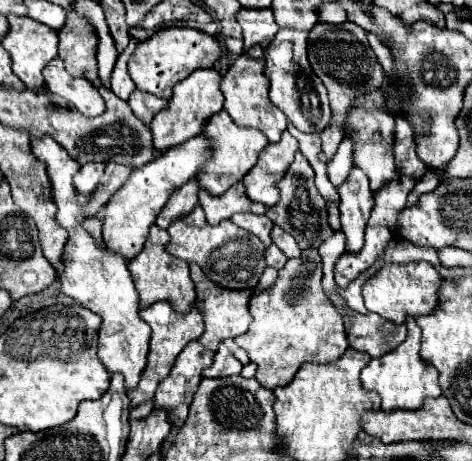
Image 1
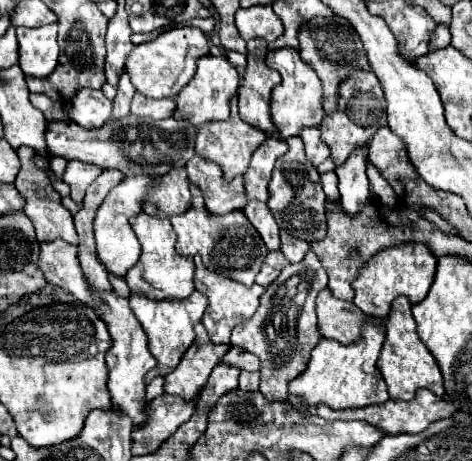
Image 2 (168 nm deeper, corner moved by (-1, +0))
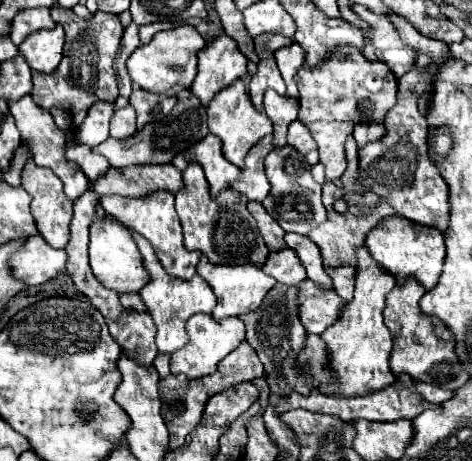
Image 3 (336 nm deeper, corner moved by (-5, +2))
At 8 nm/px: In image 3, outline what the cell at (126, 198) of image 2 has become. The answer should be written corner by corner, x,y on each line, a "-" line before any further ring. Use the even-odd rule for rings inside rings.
105,214
101,220
95,220
91,224
89,264
91,264
97,280
101,280
103,286
115,290
117,294
139,292
149,282
149,274
143,270
141,254
137,250
137,244
133,242
131,230
127,226
123,226
121,220
117,220
115,216
109,216
109,214

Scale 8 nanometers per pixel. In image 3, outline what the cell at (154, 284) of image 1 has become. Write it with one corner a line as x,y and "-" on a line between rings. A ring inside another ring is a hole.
157,192
153,196
145,196
145,198
121,198
121,196
103,196
101,198
101,206
105,208
107,214
119,218
125,226
129,226
131,230
139,232
141,236
145,236
161,266
183,278
183,280
191,280
195,276
195,268
197,268
197,262
201,258
199,252
189,252
185,250
183,246
183,234
181,234
181,224
179,224
179,218
177,218
177,212
175,212
175,198
173,194
169,192

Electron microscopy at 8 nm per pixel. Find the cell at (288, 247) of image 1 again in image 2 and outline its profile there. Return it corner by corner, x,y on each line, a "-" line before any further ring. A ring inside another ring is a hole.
281,230
281,252
289,262
301,262
303,256
309,252
309,244
305,240
293,238
289,232

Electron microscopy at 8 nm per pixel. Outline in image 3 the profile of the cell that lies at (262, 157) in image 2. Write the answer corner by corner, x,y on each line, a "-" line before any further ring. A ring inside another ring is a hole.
269,134
269,136
261,138
261,140
249,150
249,154
247,154
247,158
245,158
245,168
241,170
241,176
233,182
233,188
235,188
237,192
241,192
243,196
247,196
249,200
261,202
261,200
265,200
265,196
269,194
271,184
269,184
269,180
267,180
267,176
265,176
265,164
263,164
263,160
265,160
265,156
273,150
271,140
273,140
273,136

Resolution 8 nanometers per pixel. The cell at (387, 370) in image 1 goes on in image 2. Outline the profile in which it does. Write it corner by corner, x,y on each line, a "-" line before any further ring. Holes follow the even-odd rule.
399,296
397,300
393,300
391,312
385,318
385,328
387,328
387,338
385,338
377,366
387,382
389,396
393,400
413,400
413,396
419,388
429,388
433,394
443,396
445,386
443,386
443,376
441,376
439,364
433,358
433,354
429,352
429,348
417,336
417,324
411,314
411,302
405,296

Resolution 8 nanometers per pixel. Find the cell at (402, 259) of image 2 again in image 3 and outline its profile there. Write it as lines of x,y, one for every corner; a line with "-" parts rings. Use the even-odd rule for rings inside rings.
391,216
385,218
375,230
367,234
365,246
369,254
379,262
391,276
395,276
397,284
401,286
405,278
413,276
417,282
423,284
423,288
431,290
443,268
443,258
445,258
445,244
443,244
443,234
437,228
401,218
401,216

